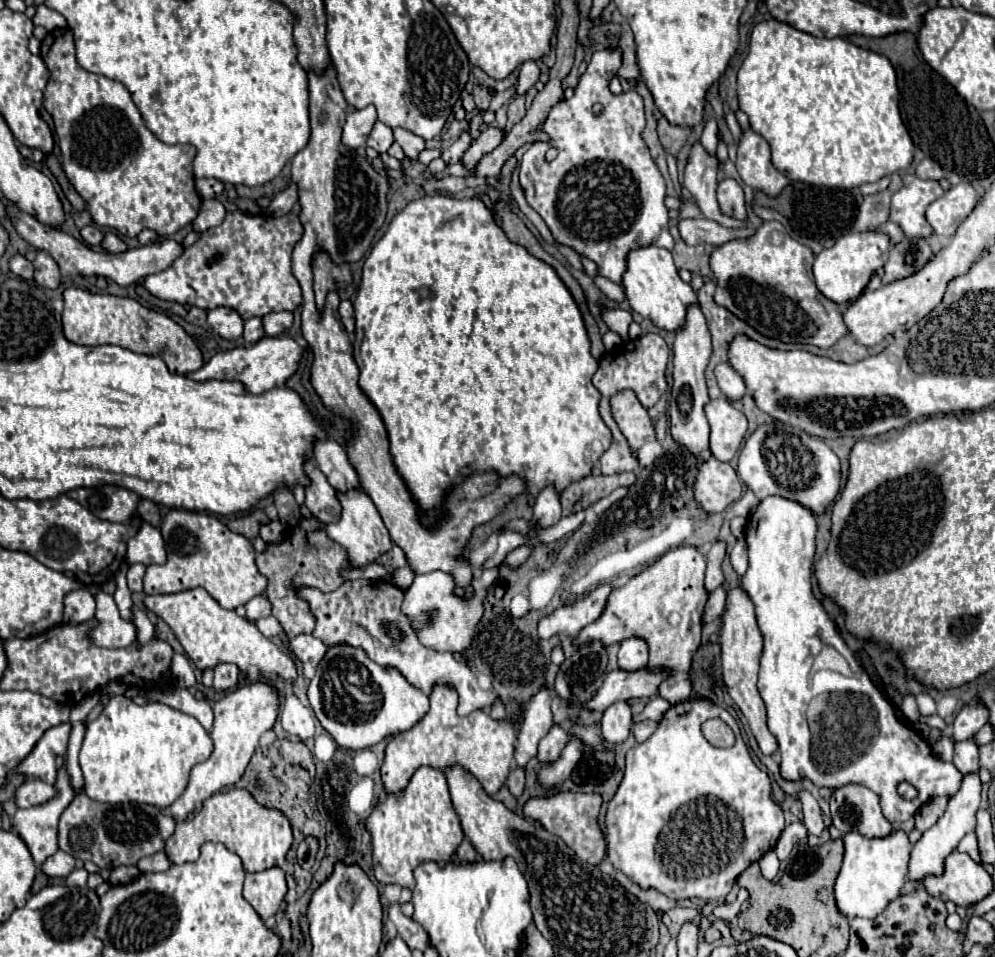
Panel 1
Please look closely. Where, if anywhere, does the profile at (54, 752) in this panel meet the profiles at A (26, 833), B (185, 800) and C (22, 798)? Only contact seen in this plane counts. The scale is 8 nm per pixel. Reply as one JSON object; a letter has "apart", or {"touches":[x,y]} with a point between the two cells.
{"A":{"touches":[58,773]},"B":"apart","C":{"touches":[42,780]}}

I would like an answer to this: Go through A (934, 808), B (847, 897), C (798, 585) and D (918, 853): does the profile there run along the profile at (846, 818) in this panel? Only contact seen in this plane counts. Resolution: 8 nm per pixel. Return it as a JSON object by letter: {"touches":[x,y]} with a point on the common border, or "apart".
{"A":"apart","B":{"touches":[867,836]},"C":{"touches":[872,792]},"D":"apart"}

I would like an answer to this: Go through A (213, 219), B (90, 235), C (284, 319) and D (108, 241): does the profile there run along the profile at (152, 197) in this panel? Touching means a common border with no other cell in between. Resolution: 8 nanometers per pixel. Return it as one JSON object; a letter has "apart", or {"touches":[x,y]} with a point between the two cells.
{"A":{"touches":[198,211]},"B":{"touches":[98,225]},"C":"apart","D":{"touches":[114,231]}}

